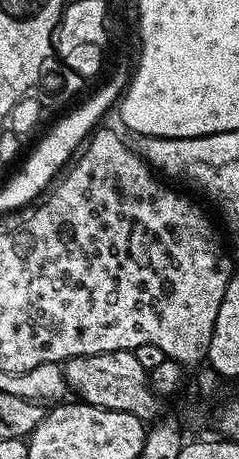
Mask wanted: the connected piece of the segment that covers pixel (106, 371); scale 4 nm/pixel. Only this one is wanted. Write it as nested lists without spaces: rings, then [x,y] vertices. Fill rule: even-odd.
[[[134,350],[78,355],[62,364],[62,368],[63,375],[67,378],[68,388],[72,392],[76,391],[79,394],[76,396],[84,403],[106,411],[133,413],[144,421],[154,420],[160,414],[158,413],[160,396],[152,391],[149,373],[141,369]]]

